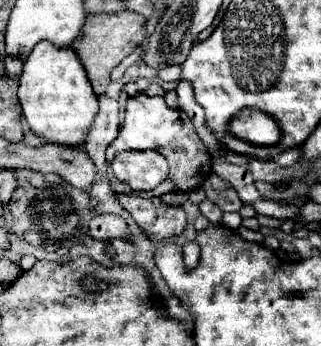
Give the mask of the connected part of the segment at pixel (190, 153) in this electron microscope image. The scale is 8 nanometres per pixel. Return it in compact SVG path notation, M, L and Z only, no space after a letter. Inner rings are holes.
M138 95L138 97L130 97L126 103L126 123L124 129L120 131L120 135L112 141L112 145L108 147L108 163L112 163L114 155L118 151L126 151L126 149L158 149L170 163L170 177L176 175L174 183L162 183L160 187L154 189L154 195L162 195L162 193L170 193L170 191L192 191L196 185L202 185L204 179L210 173L210 155L204 147L204 143L200 143L200 139L196 139L196 131L192 127L192 121L188 119L188 115L184 115L184 111L180 109L170 109L164 103L164 97L146 97L146 95Z

